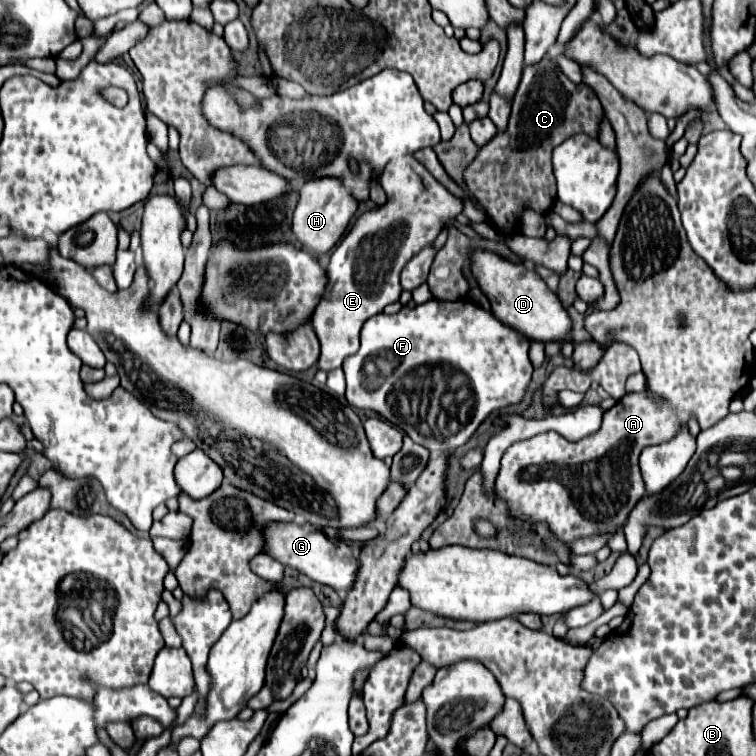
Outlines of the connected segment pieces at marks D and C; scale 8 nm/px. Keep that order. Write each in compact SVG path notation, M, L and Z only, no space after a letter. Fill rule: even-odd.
M474 249L470 253L470 269L474 279L478 281L478 287L488 297L492 313L506 325L524 333L528 339L548 341L570 335L572 323L566 309L562 307L556 293L548 289L544 279L534 269L516 265L500 257L498 253L486 253L486 249Z
M544 55L544 59L536 65L528 65L524 69L520 87L514 95L512 101L512 113L510 113L510 123L508 129L498 135L480 149L478 157L472 161L472 165L464 171L464 181L466 189L474 199L478 199L480 207L486 211L490 221L498 227L500 233L512 235L516 233L516 215L522 211L522 205L530 205L540 213L550 211L550 207L556 201L556 179L552 177L552 149L572 137L574 133L586 133L596 137L598 135L598 125L604 115L604 109L584 83L572 83L560 69L556 69L556 63L550 59L550 55Z

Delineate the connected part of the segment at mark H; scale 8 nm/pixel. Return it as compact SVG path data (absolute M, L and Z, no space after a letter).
M334 177L310 179L300 189L300 201L294 211L292 231L296 239L304 245L304 251L314 255L316 259L322 259L342 237L356 209L358 209L356 197L352 197L352 191L344 185L342 179L334 179Z

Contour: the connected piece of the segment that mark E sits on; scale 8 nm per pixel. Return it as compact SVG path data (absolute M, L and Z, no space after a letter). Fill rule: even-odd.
M412 155L388 161L380 175L380 185L386 193L386 203L358 217L326 267L330 281L312 315L312 327L322 347L318 367L324 371L342 367L344 357L356 353L364 321L382 313L388 303L398 301L402 293L400 271L404 265L418 249L434 243L446 223L460 215L464 207L464 199L452 195Z

